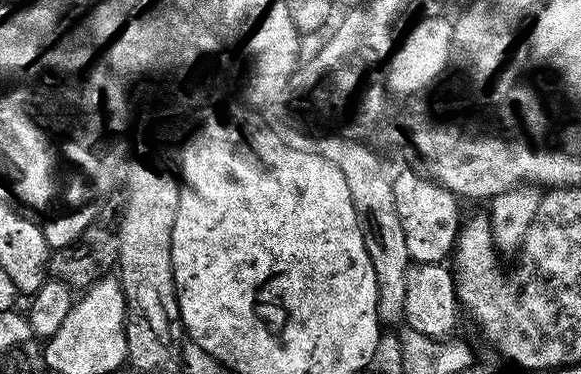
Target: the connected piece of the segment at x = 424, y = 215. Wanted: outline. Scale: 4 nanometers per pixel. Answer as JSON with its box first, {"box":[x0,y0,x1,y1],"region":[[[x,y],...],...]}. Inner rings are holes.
{"box":[392,175,460,265],"region":[[[422,175],[414,176],[418,177],[395,176],[393,178],[394,204],[392,208],[402,224],[407,258],[414,263],[433,265],[441,262],[443,260],[441,257],[449,249],[455,248],[456,238],[460,232],[460,224],[458,225],[460,201],[447,186],[439,184],[438,181],[427,179]]]}

